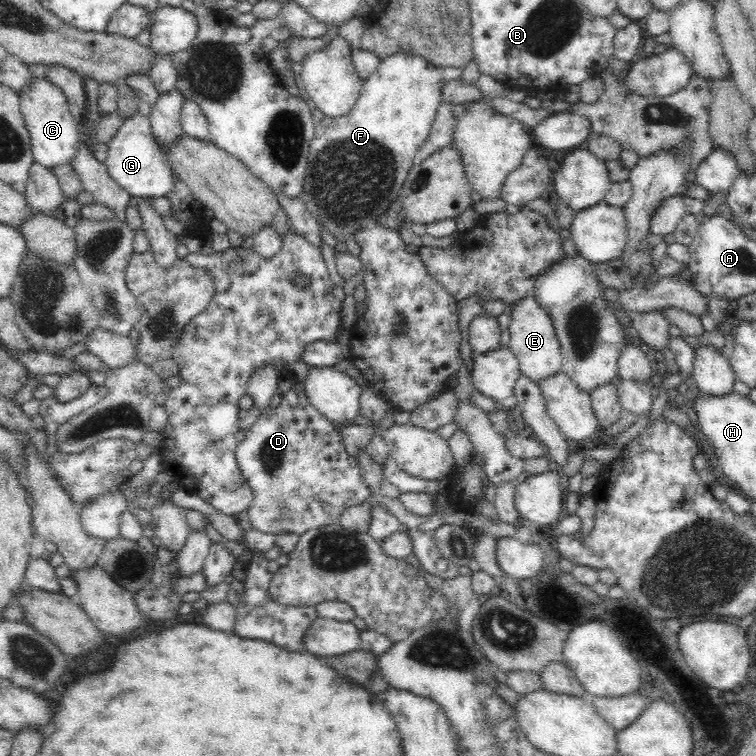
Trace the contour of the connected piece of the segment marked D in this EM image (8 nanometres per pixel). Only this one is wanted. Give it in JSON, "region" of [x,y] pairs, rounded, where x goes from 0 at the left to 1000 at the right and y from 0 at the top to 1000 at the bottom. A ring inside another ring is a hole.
{"region":[[[392,504],[389,511],[372,521],[366,540],[349,540],[341,556],[324,570],[324,579],[313,586],[311,602],[320,628],[336,649],[336,667],[328,675],[329,688],[336,700],[365,706],[384,702],[399,706],[409,698],[421,698],[444,692],[456,672],[476,668],[492,655],[481,640],[471,606],[463,606],[447,574],[450,562],[439,561],[409,530],[402,504]]]}

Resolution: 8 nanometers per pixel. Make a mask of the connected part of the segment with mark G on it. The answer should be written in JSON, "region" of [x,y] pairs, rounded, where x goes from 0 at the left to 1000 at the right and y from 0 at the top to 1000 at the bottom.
{"region":[[[193,95],[165,101],[163,106],[183,123],[183,146],[165,156],[161,167],[143,190],[144,200],[139,214],[142,229],[175,261],[198,261],[200,263],[222,261],[222,257],[231,251],[231,233],[229,225],[218,216],[198,161],[201,142],[212,122]]]}

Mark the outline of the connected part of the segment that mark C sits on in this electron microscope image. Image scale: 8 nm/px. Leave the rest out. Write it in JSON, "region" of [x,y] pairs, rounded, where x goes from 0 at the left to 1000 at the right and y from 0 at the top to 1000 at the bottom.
{"region":[[[62,103],[46,106],[25,124],[28,147],[41,183],[41,200],[48,217],[71,226],[77,220],[94,217],[104,196],[104,167],[85,123]]]}

